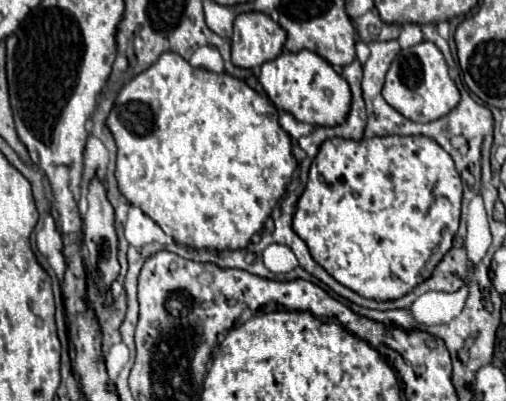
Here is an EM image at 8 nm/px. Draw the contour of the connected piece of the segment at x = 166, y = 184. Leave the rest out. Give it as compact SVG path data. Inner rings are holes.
M174 52L162 54L148 70L140 72L132 78L116 96L114 108L108 116L108 128L114 134L118 146L118 160L116 160L116 180L120 192L132 206L138 206L144 214L148 214L168 236L172 236L182 246L194 246L198 250L244 250L248 248L254 234L262 232L264 222L270 218L272 210L278 206L282 196L286 194L286 186L292 180L294 170L298 168L298 160L292 154L292 138L278 122L276 106L264 96L250 88L244 80L238 80L230 74L216 74L210 70L194 68L184 58Z

